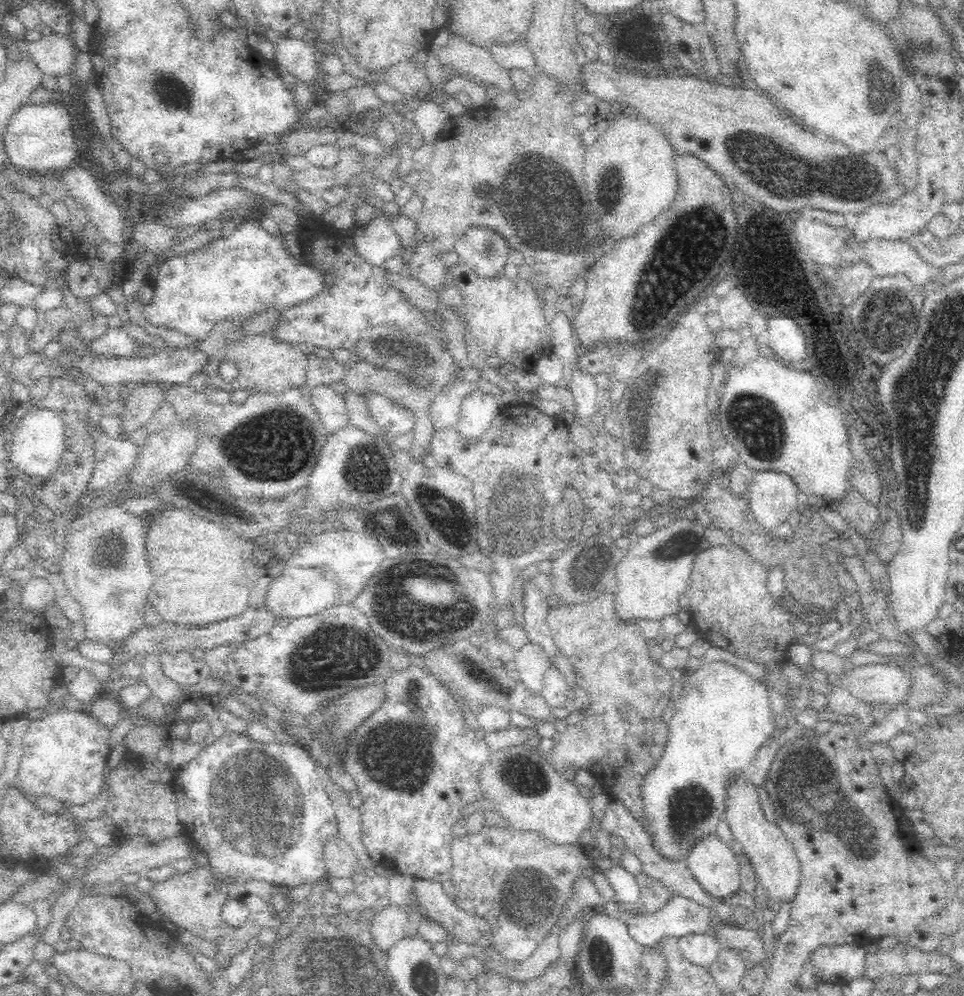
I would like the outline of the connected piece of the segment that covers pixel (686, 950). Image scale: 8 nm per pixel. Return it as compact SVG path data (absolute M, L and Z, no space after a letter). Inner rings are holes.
M709 932L686 934L677 939L677 946L684 959L706 969L716 961L720 952L715 938Z

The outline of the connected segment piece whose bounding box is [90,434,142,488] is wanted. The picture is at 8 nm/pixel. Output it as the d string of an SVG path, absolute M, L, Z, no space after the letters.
M96 436L96 470L90 488L98 488L104 484L114 482L118 470L132 466L142 454L142 446L134 444L132 440L112 440Z

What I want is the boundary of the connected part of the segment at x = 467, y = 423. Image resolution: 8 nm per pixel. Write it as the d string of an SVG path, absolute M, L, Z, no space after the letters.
M480 387L468 392L458 408L456 428L468 438L476 440L488 430L490 422L502 404L502 398L484 394Z

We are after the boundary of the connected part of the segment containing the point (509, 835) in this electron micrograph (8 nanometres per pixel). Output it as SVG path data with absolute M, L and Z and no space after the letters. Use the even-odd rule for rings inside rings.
M488 824L477 834L456 837L452 856L455 904L490 920L498 952L506 960L526 960L568 900L572 880L598 872L596 860L582 845L557 846L532 832L508 832Z

